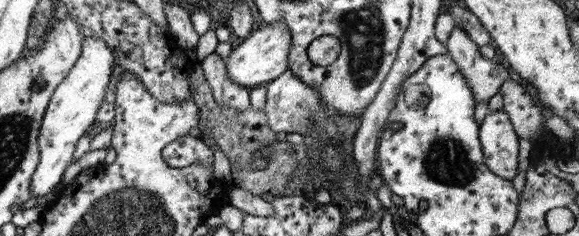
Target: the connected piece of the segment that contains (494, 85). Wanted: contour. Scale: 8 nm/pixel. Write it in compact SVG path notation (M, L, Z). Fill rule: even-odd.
M458 25L452 30L445 45L472 89L477 104L489 101L499 92L504 81L511 78L508 66L499 59L482 57L481 46L474 43Z

